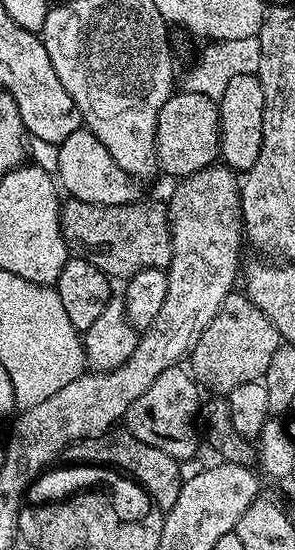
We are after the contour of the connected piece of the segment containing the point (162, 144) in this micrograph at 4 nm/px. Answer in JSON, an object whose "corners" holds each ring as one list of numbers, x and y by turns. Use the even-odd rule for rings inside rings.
{"corners":[[175,91,160,107,156,123,154,146,158,167,163,174,181,179,190,177,219,160,218,152,218,106,215,98,189,91]]}

